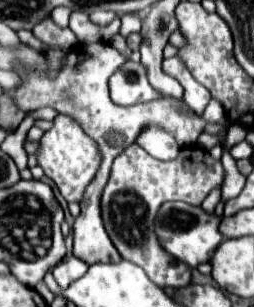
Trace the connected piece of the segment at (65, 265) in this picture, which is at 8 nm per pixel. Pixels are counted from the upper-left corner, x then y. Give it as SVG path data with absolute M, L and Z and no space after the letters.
M69 256L65 260L61 260L55 268L53 268L53 276L57 280L57 284L61 288L67 288L71 282L75 282L77 278L81 278L87 272L87 264L75 256Z

